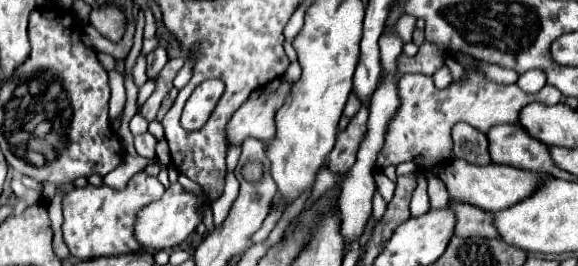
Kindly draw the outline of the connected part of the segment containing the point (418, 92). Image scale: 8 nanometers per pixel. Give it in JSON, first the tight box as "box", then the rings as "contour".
{"box":[376,68,562,168],"contour":[[[474,68],[464,69],[466,69],[464,80],[454,82],[444,90],[436,88],[434,82],[430,80],[430,76],[406,74],[400,78],[402,112],[388,126],[384,148],[376,160],[378,168],[386,168],[390,164],[402,164],[402,162],[410,162],[410,160],[422,162],[422,164],[424,162],[436,164],[436,166],[444,164],[452,158],[452,128],[456,122],[466,122],[486,134],[496,124],[518,122],[520,110],[532,102],[556,104],[562,100],[560,90],[556,90],[548,84],[536,94],[526,94],[516,84],[510,84],[510,86],[494,84],[494,82],[486,80]]]}

